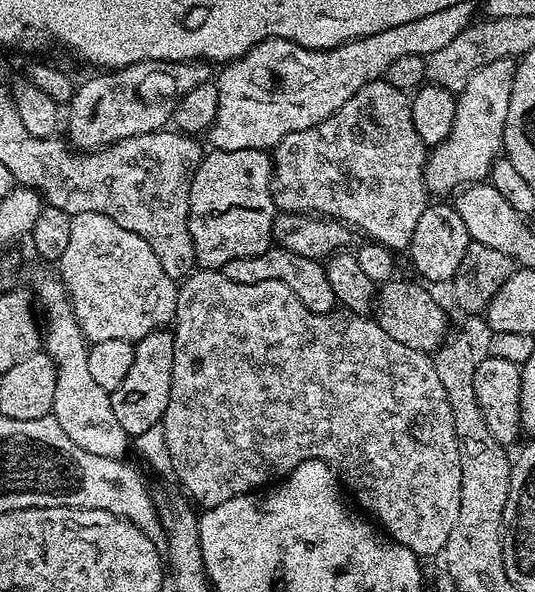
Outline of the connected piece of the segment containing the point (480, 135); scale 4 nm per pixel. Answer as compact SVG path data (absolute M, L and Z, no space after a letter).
M503 58L486 64L456 94L454 128L442 144L431 147L424 164L424 183L433 195L455 195L466 186L485 181L492 166L501 157L506 116L510 112L510 92L514 92L517 59Z

